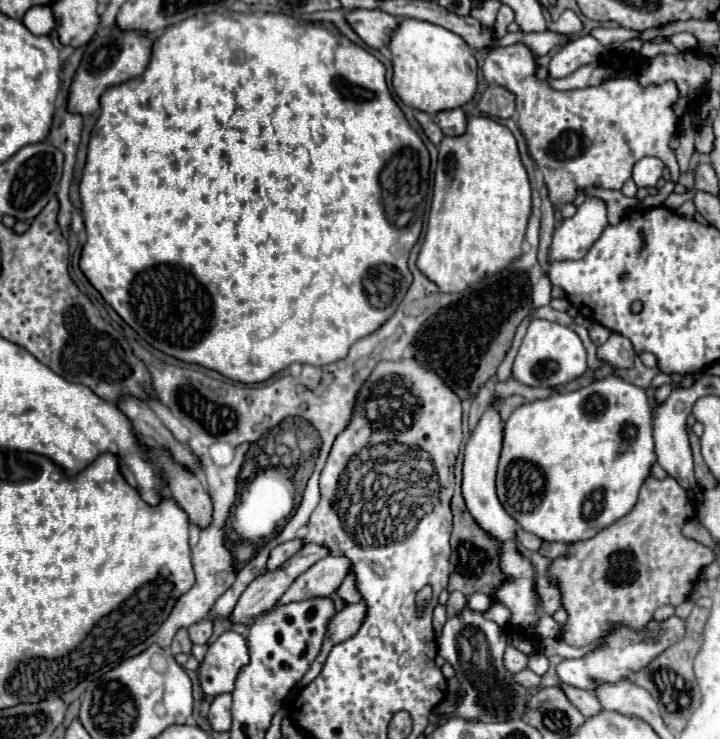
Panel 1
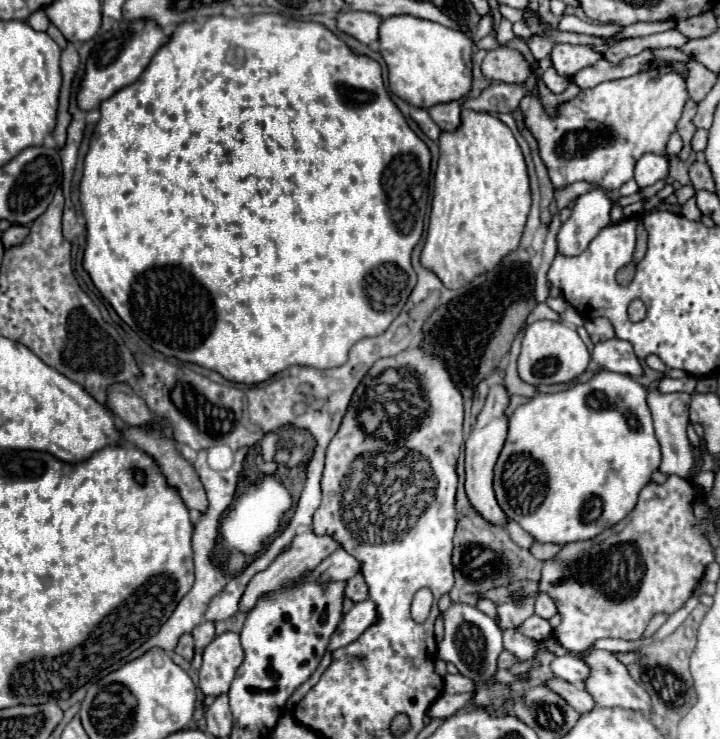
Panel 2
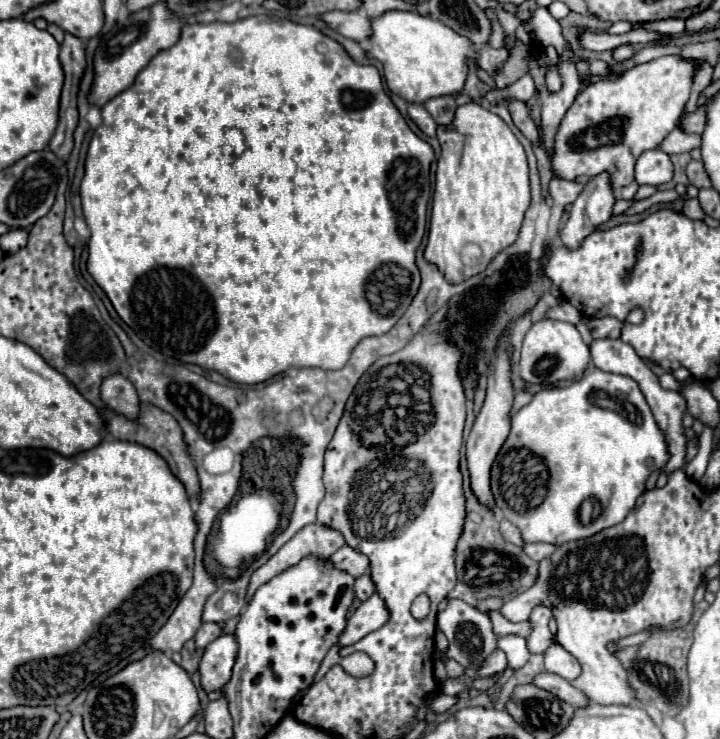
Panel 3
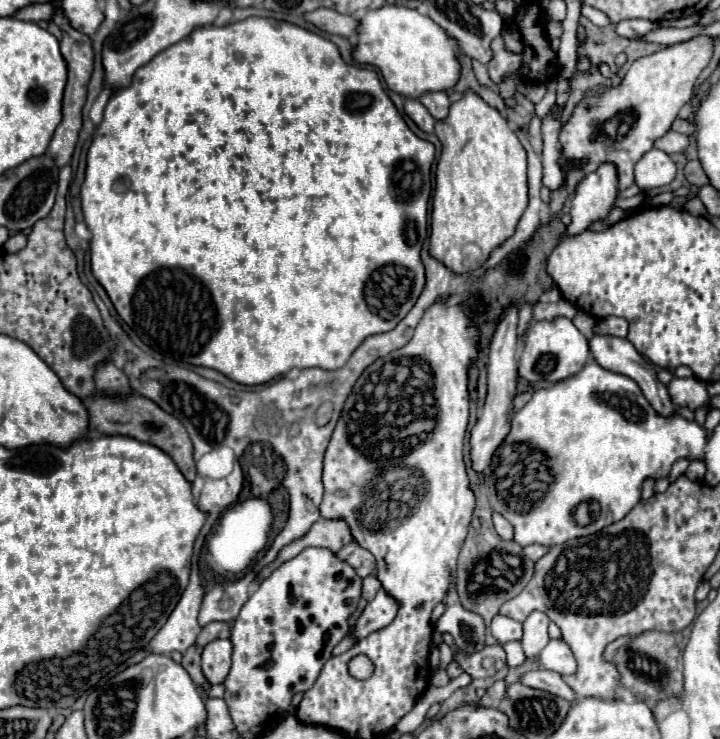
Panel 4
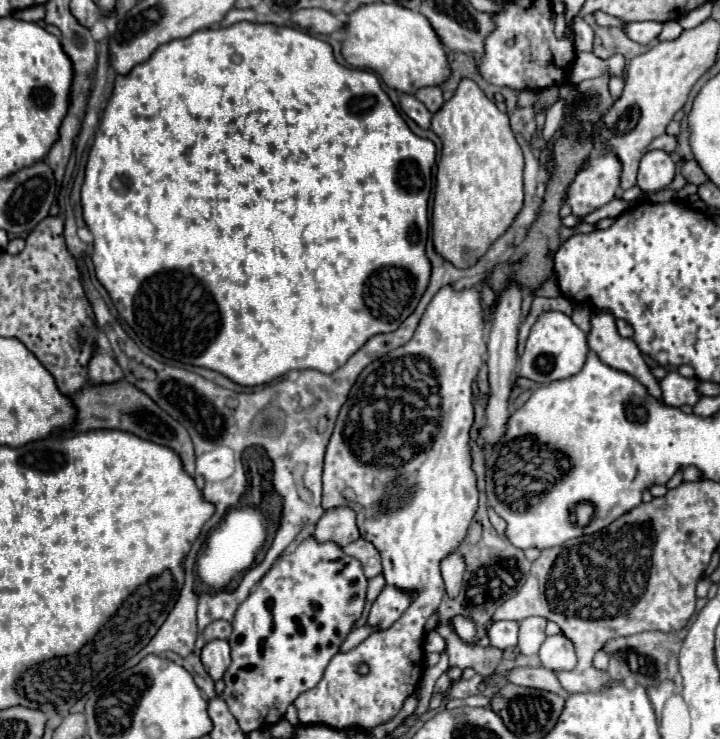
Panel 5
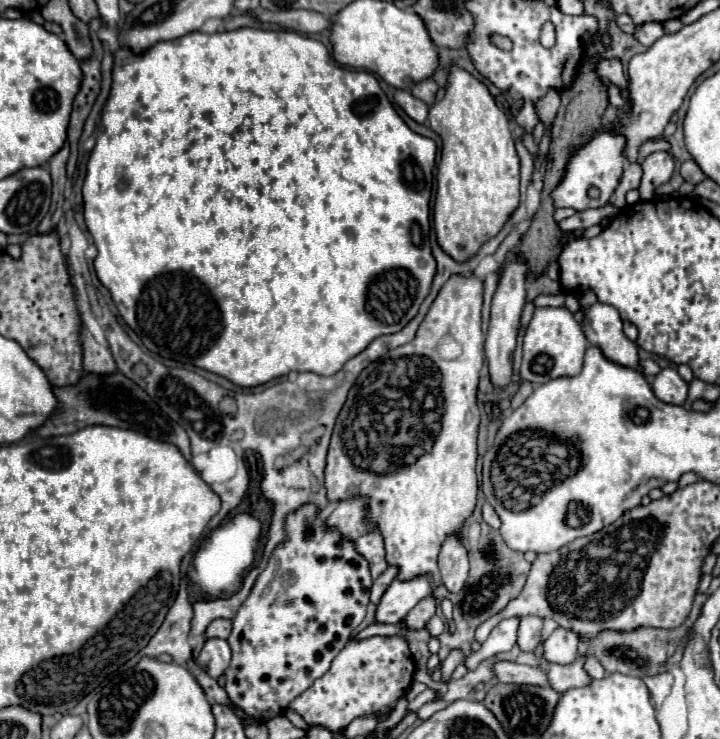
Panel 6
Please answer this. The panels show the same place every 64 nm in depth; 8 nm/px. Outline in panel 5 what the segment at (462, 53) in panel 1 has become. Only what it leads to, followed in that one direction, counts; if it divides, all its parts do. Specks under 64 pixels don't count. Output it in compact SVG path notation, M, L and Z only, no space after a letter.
M366 4L348 18L342 54L354 68L372 68L388 88L402 94L416 94L424 86L440 86L450 78L450 62L444 44L426 16L400 8L398 4Z

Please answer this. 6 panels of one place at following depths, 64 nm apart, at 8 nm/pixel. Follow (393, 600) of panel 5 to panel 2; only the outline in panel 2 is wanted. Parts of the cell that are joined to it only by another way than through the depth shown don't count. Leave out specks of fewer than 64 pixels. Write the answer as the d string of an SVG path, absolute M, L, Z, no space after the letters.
M364 600L354 604L340 620L336 632L332 634L330 642L328 642L328 652L334 652L336 648L342 648L346 644L350 644L352 640L356 640L364 628L368 628L370 624L376 622L376 606L372 604L372 600Z

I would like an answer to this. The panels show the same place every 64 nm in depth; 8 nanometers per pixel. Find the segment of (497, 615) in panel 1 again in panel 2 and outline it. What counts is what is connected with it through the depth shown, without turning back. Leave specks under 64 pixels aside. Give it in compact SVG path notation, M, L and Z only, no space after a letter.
M526 598L522 606L514 606L512 602L506 602L506 604L500 604L498 606L498 618L500 618L500 628L502 630L508 630L508 628L518 628L526 618L530 618L534 610L534 600L532 598Z

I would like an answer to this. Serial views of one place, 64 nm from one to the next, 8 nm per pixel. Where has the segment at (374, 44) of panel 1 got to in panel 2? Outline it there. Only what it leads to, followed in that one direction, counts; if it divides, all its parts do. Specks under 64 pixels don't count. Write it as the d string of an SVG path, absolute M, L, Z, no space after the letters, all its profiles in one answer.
M340 12L338 14L338 28L354 38L358 38L362 44L374 44L378 42L382 18L372 12Z

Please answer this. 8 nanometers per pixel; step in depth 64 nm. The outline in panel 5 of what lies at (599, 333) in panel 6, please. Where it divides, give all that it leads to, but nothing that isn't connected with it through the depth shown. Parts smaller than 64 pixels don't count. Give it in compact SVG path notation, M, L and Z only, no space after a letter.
M592 312L592 330L588 334L588 346L598 354L598 358L620 372L634 376L640 384L646 386L648 394L662 402L660 382L652 376L650 366L644 362L640 350L632 338L622 338L616 332L616 318L608 312Z

